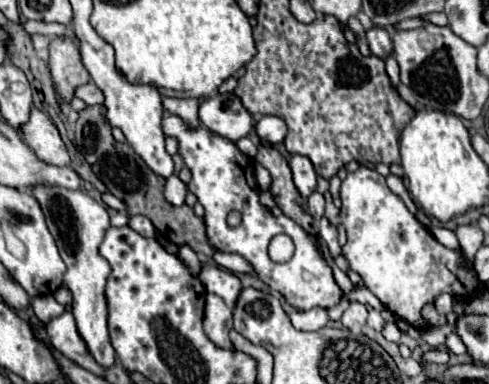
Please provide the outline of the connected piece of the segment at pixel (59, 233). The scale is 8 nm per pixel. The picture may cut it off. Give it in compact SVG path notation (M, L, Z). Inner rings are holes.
M34 184L30 188L30 194L38 200L50 234L54 236L60 256L66 264L64 274L64 286L72 292L72 314L76 318L78 332L96 360L98 366L110 368L114 364L114 350L108 338L106 328L106 298L104 298L104 286L106 278L110 274L110 266L104 258L98 256L98 246L104 238L104 230L110 226L110 218L104 206L100 206L96 200L92 200L88 194L82 194L82 190L68 190L62 186L48 186L48 184Z

